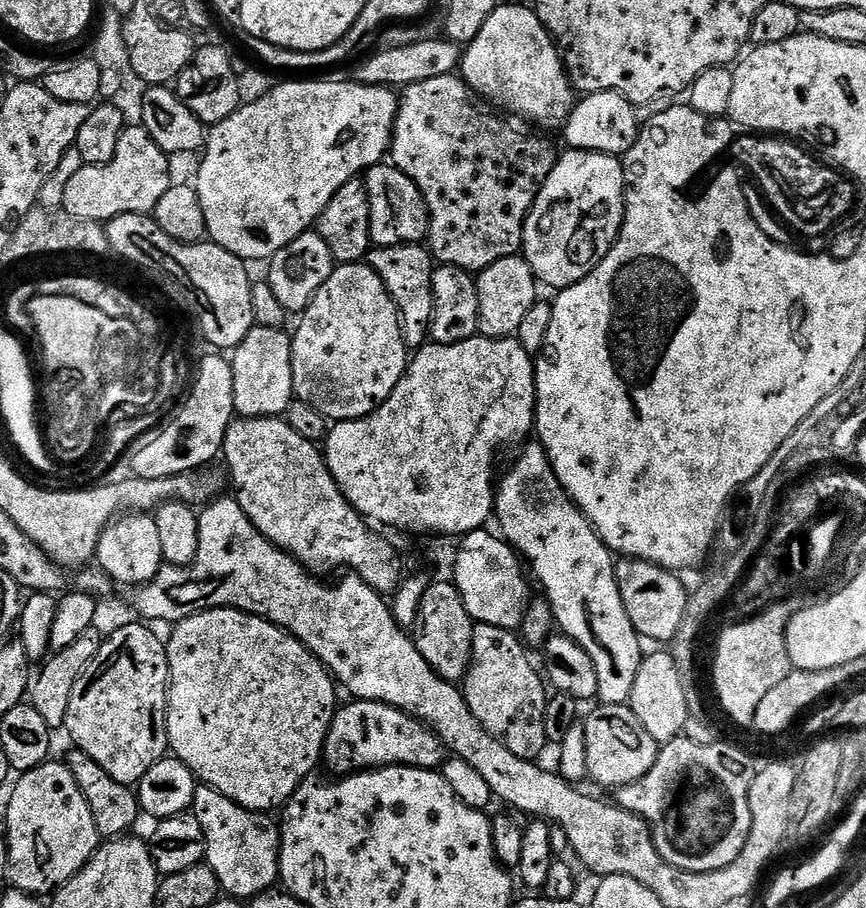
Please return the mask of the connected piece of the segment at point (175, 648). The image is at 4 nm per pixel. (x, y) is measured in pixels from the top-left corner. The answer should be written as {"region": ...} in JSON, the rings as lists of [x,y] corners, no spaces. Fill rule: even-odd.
{"region":[[[213,608],[201,610],[187,620],[181,620],[175,625],[172,637],[167,637],[168,671],[170,673],[170,687],[168,689],[168,743],[175,759],[183,762],[207,787],[215,788],[223,796],[235,800],[242,808],[254,812],[267,813],[268,808],[275,804],[283,805],[291,801],[293,794],[301,783],[309,779],[308,771],[319,761],[322,749],[326,744],[329,728],[332,727],[334,713],[337,711],[336,688],[333,677],[327,668],[296,639],[290,632],[285,632],[278,624],[241,612],[235,608]]]}

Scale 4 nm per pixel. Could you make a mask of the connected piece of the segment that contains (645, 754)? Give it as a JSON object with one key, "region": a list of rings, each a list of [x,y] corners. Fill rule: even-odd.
{"region":[[[624,704],[600,706],[589,720],[583,721],[585,730],[585,756],[588,776],[600,784],[627,786],[643,780],[658,764],[658,745],[633,714],[631,707]]]}

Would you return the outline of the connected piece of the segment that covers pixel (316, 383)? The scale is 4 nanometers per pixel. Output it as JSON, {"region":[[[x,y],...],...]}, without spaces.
{"region":[[[344,262],[333,267],[330,278],[316,291],[316,297],[299,317],[300,325],[292,336],[292,391],[295,399],[301,404],[309,404],[329,421],[343,422],[371,416],[391,396],[408,371],[410,351],[404,345],[400,315],[401,309],[372,267],[360,262]]]}

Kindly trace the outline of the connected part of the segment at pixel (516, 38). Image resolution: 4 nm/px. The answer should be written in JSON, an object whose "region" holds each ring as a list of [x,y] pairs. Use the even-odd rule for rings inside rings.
{"region":[[[504,3],[497,6],[494,14],[486,18],[486,26],[478,30],[478,38],[474,38],[472,43],[463,49],[459,71],[462,73],[464,83],[477,97],[485,96],[490,103],[505,108],[500,109],[505,113],[533,125],[541,124],[536,125],[541,129],[556,127],[559,129],[572,113],[574,89],[564,70],[564,62],[560,59],[560,50],[531,7],[519,8],[516,4]]]}

